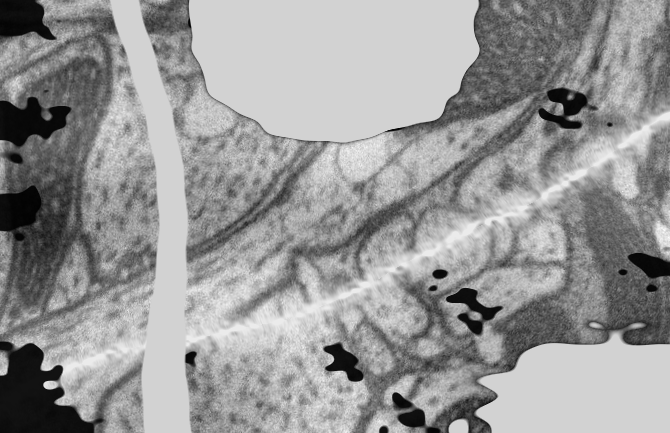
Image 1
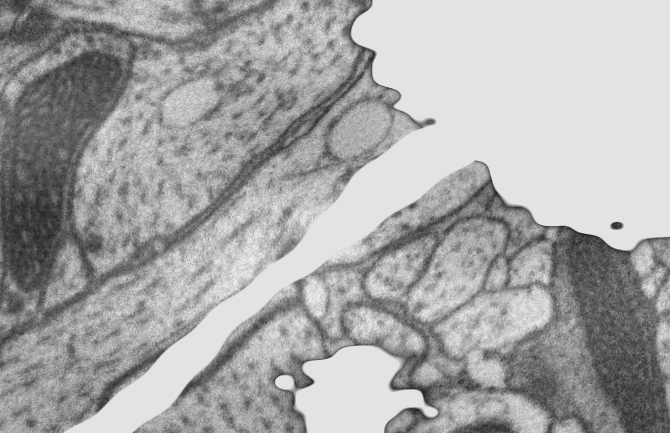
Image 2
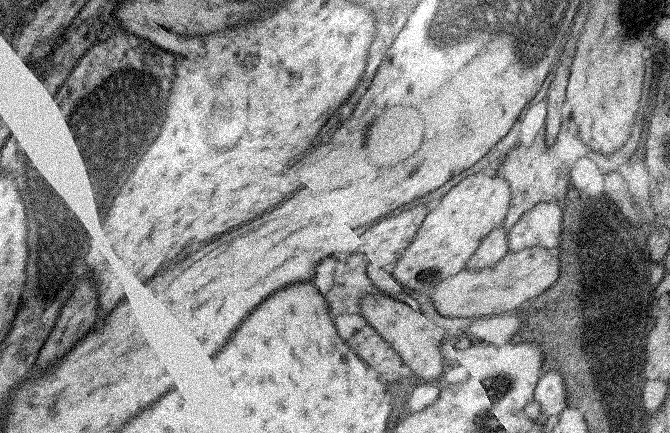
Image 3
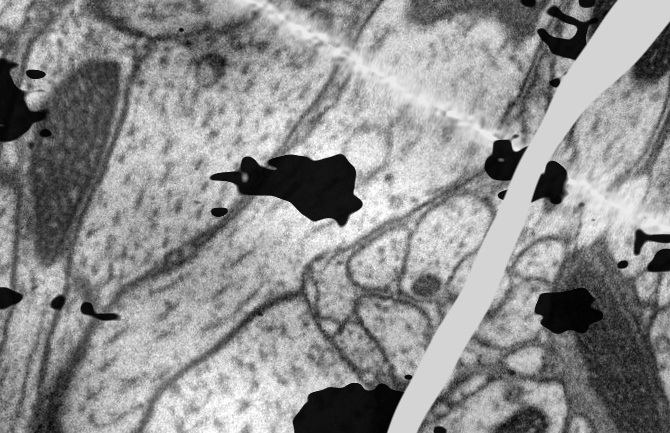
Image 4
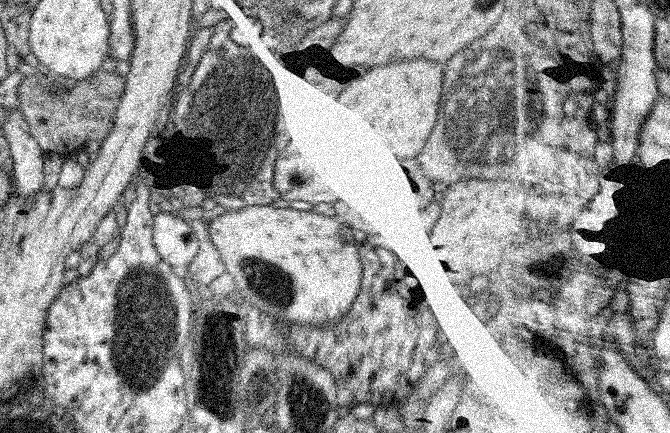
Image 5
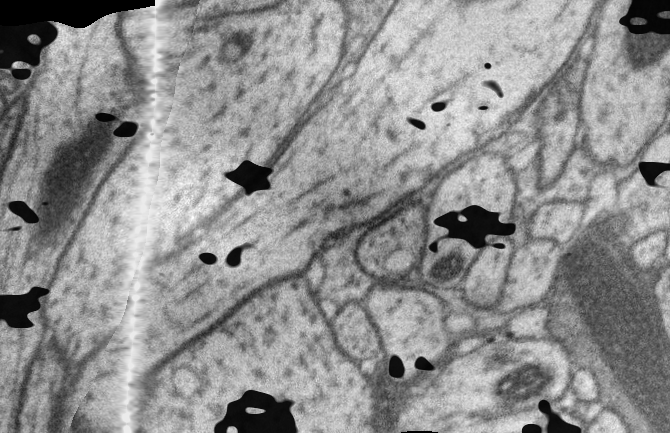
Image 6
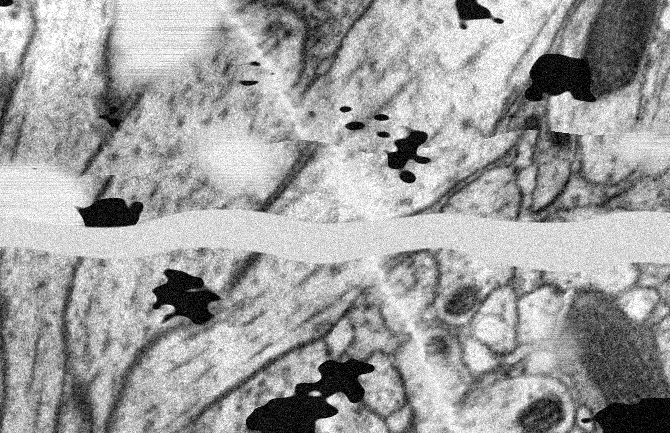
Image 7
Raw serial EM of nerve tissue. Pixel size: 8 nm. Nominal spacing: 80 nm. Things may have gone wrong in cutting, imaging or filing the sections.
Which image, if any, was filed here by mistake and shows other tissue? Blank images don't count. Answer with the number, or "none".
5

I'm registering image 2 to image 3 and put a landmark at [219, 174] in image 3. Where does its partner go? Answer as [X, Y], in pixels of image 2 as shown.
[175, 148]

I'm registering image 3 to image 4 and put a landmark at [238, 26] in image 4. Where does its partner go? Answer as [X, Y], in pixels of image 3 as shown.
[254, 36]

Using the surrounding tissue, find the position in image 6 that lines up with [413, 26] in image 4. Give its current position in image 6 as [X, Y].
[437, 20]

